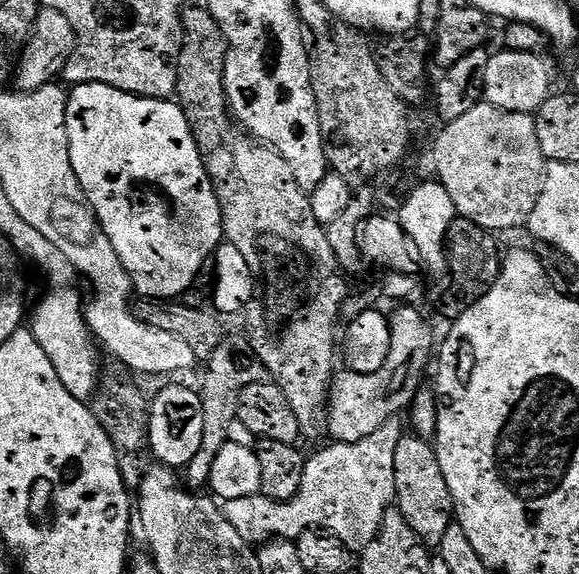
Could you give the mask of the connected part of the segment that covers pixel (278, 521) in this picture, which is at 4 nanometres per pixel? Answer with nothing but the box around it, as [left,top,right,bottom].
[221,418,404,553]

